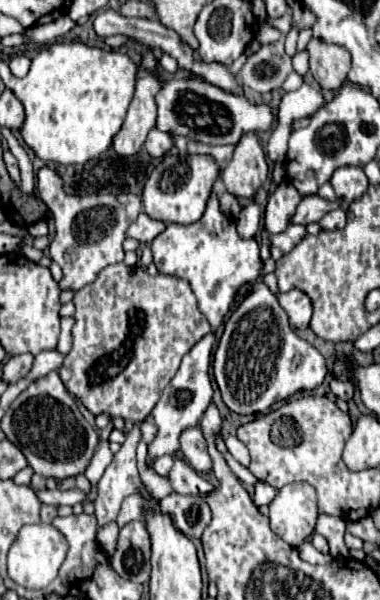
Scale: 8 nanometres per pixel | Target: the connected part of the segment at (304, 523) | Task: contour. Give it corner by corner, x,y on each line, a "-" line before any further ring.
307,482
285,484
269,504
271,530
295,548
313,534
318,515
317,494

